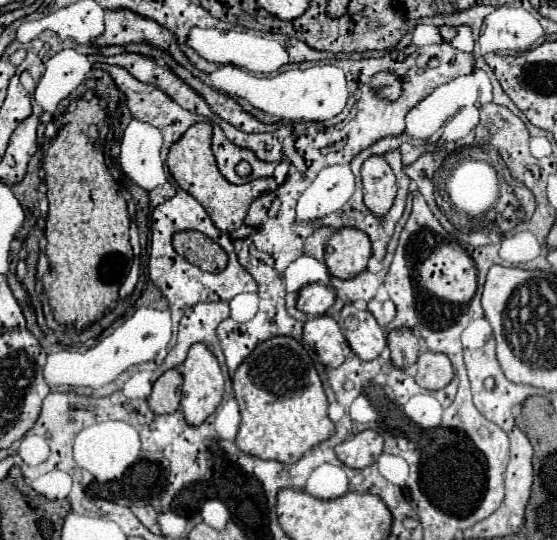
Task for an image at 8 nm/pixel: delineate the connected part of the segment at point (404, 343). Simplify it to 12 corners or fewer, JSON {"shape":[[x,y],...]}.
{"shape":[[409,328],[387,334],[391,362],[407,368],[417,362],[417,336]]}

